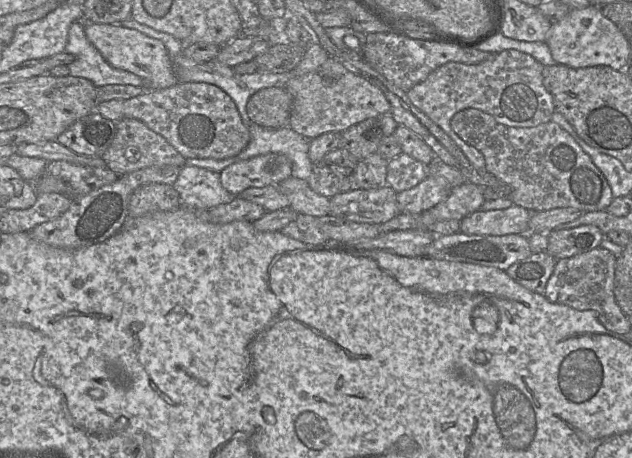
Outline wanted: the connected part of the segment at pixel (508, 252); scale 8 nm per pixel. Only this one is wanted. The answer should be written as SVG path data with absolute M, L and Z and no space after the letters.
M457 232L448 235L436 235L433 242L425 248L424 254L421 256L438 260L473 263L506 271L512 264L526 259L530 255L532 255L532 251L528 234L493 236L468 235Z

